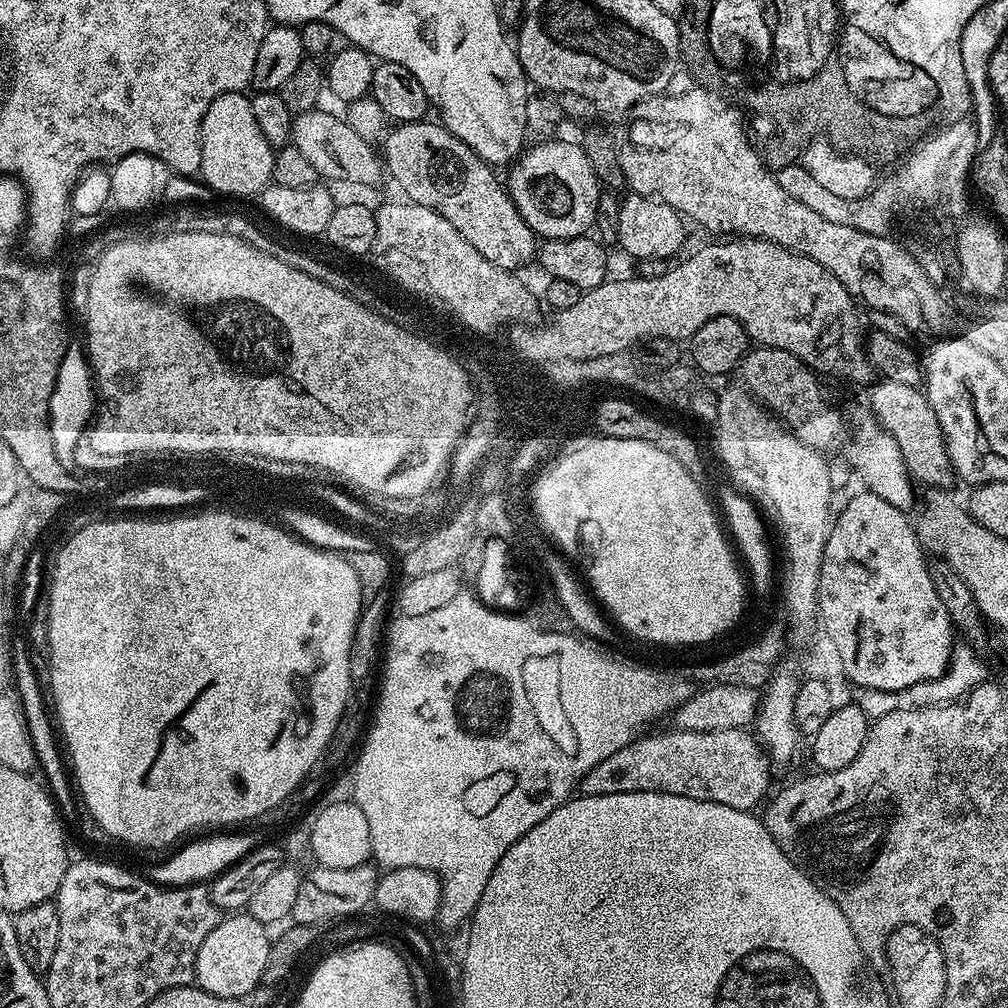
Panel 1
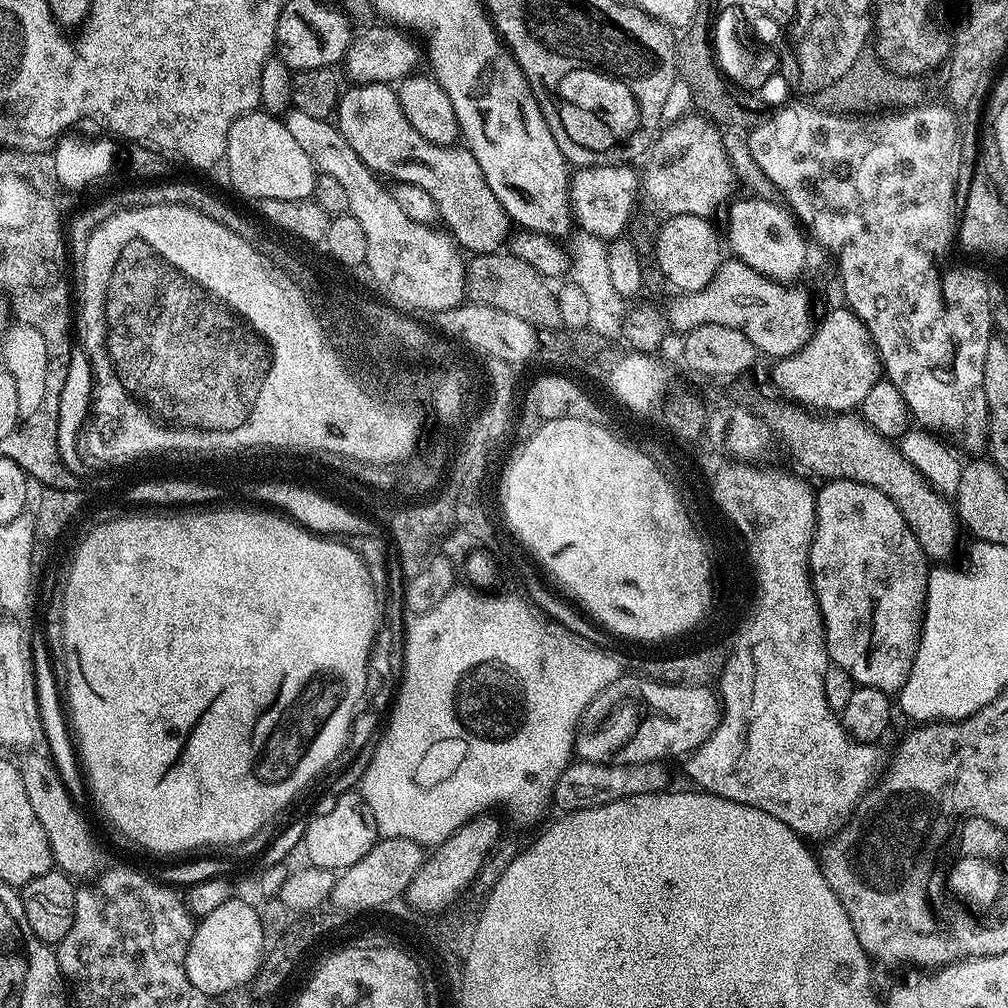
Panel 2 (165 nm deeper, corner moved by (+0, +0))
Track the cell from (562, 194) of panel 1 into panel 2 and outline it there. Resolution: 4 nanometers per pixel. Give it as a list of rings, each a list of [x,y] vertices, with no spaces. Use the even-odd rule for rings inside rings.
[[[594,164],[577,167],[571,173],[570,203],[580,230],[611,242],[627,229],[628,221],[634,213],[632,203],[636,200],[636,192],[638,196],[638,176],[630,169],[615,164]]]

